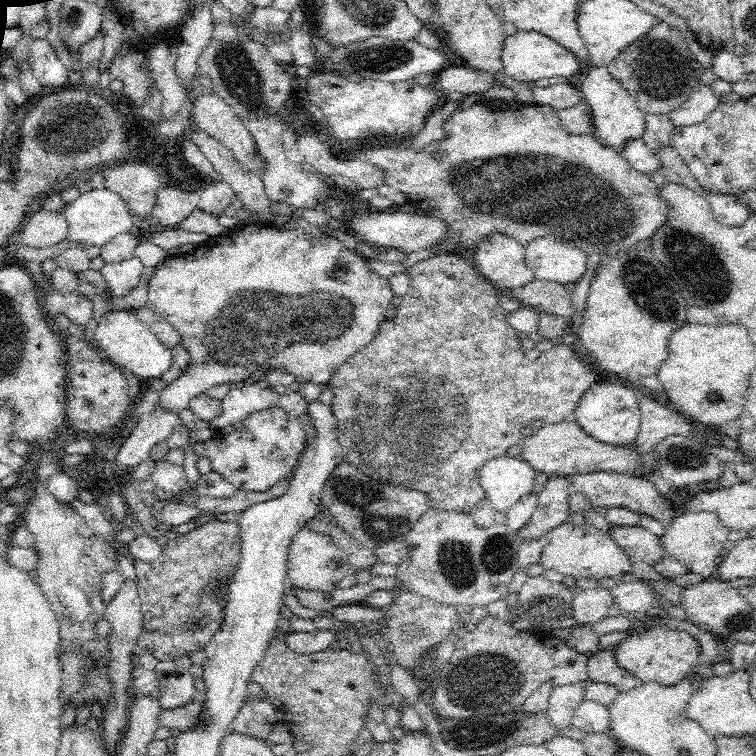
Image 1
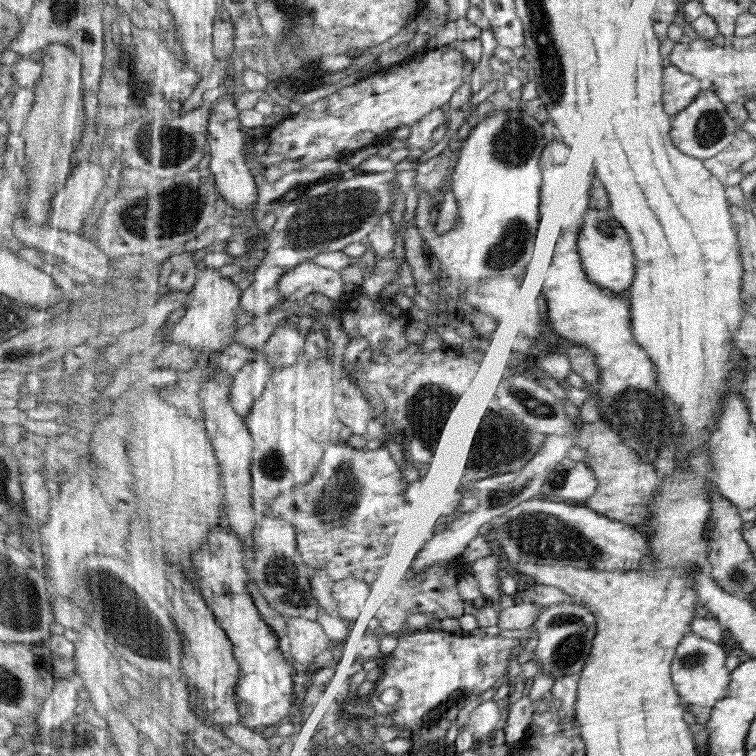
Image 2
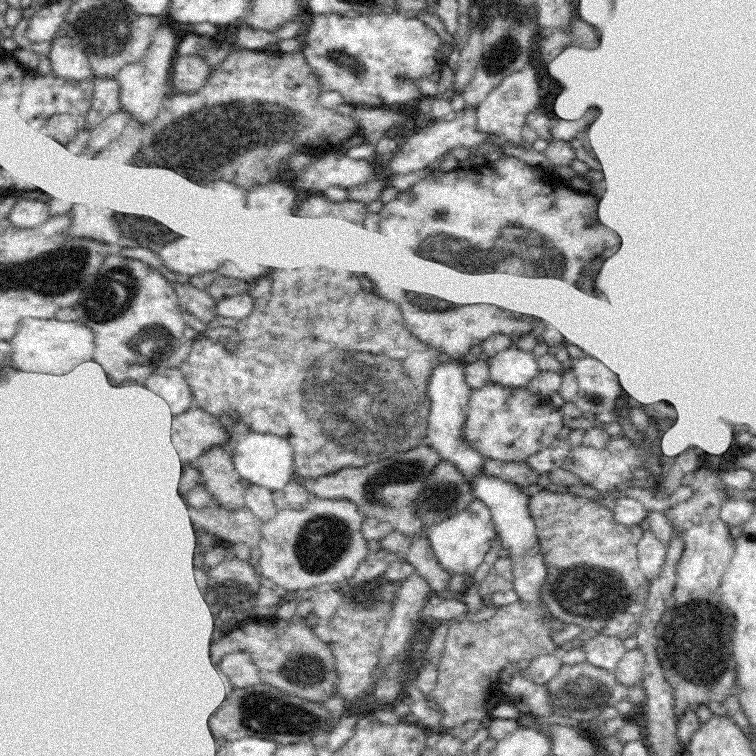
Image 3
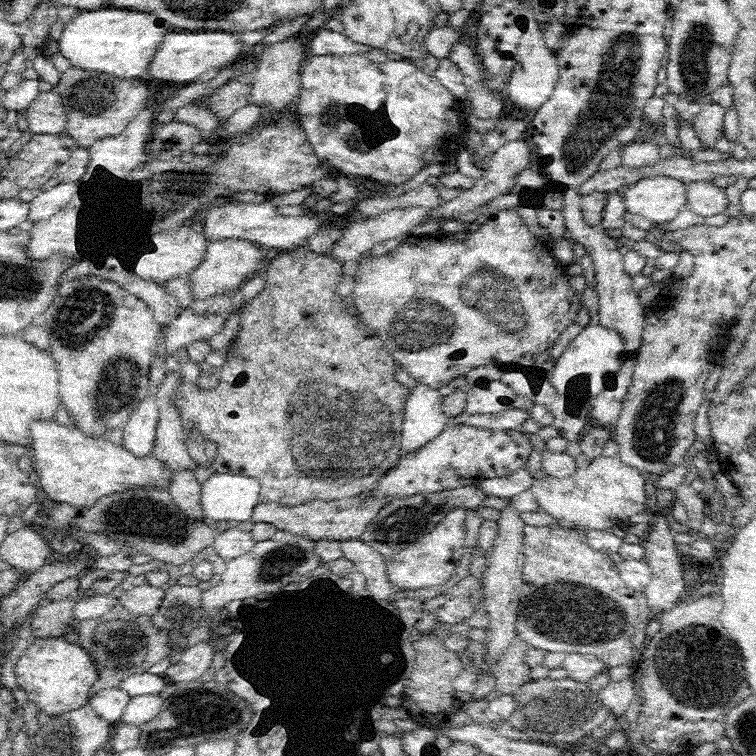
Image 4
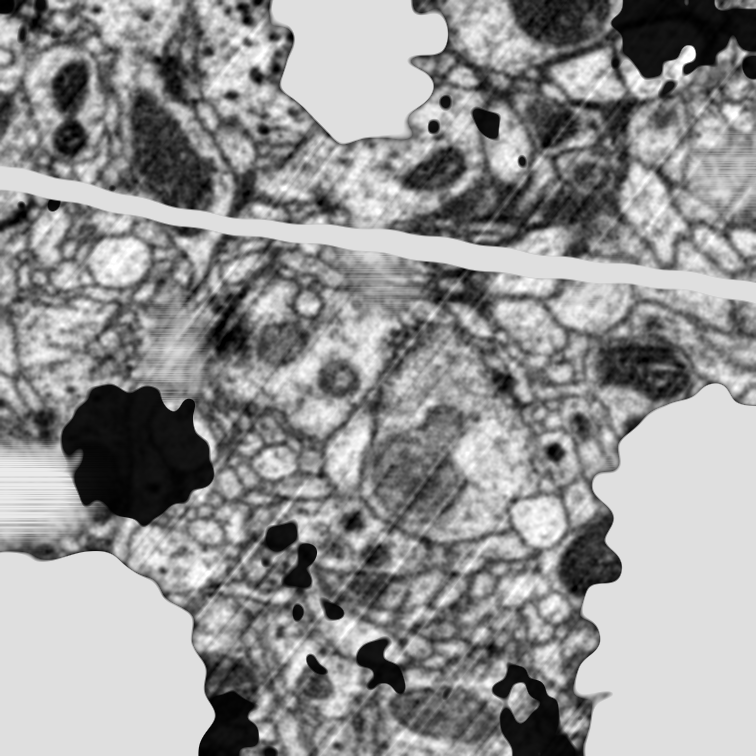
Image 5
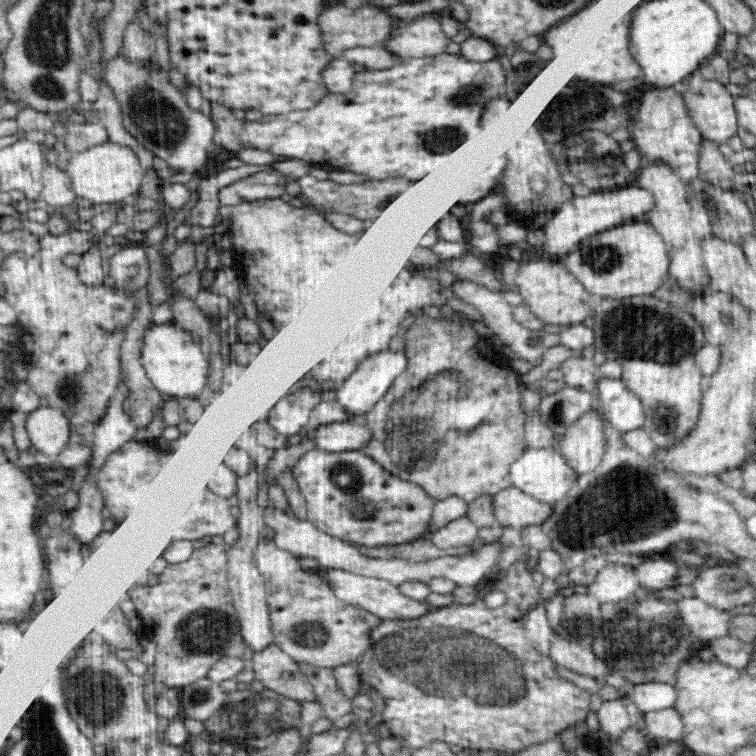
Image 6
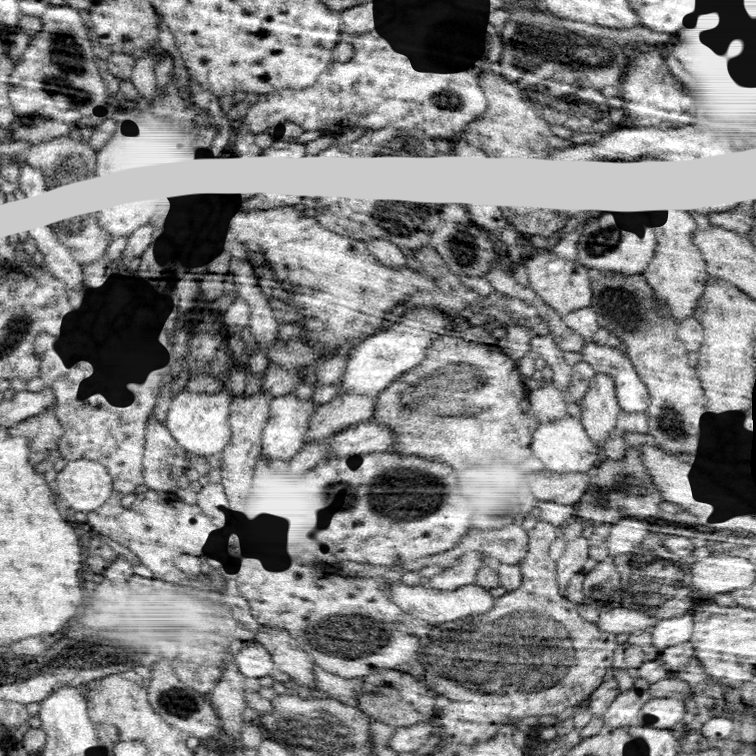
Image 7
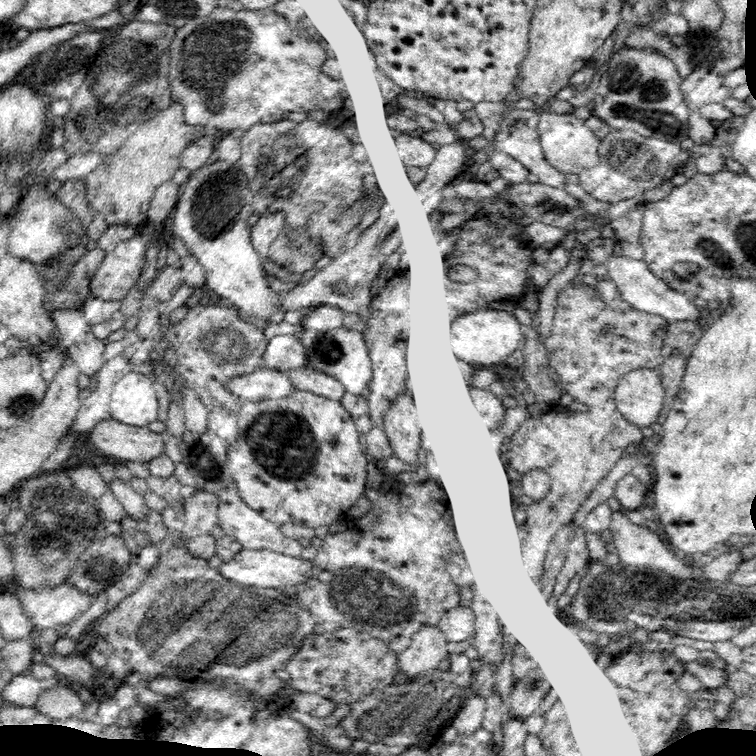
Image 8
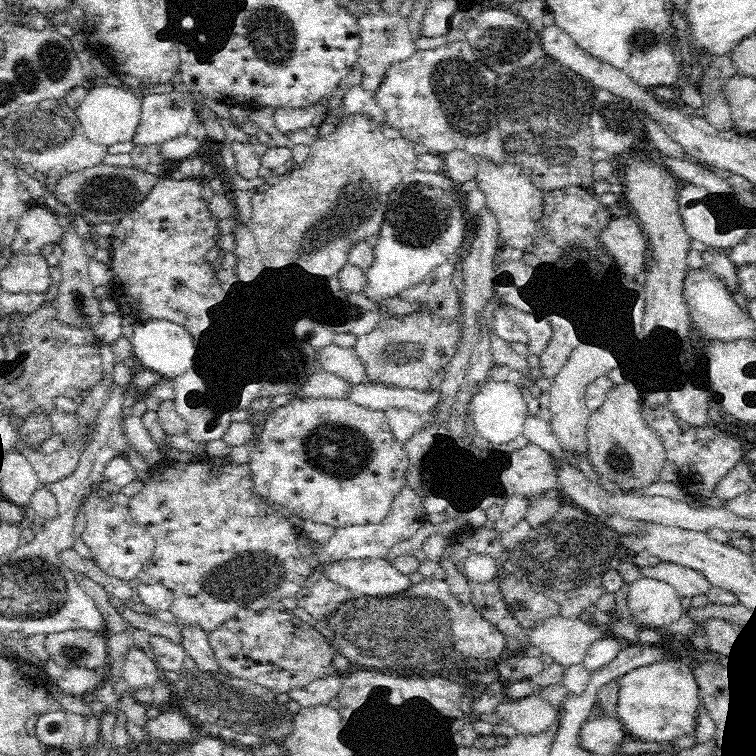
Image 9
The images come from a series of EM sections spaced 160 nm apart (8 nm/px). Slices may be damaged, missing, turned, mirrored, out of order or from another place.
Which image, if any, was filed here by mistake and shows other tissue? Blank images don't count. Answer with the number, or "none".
2

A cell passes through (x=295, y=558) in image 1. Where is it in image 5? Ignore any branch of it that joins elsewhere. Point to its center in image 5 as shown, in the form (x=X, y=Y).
(x=351, y=636)

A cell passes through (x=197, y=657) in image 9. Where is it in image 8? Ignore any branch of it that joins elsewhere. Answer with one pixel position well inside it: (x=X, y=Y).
(x=428, y=645)

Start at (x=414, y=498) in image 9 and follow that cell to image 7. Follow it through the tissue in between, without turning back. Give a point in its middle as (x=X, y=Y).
(x=463, y=573)

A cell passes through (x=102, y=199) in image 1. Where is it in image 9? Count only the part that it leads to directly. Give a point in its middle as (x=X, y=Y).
(x=110, y=116)

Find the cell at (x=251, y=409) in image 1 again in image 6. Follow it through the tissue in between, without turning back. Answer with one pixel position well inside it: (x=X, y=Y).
(x=291, y=414)

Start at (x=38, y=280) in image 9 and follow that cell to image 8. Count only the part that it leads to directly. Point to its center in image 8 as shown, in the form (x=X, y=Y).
(x=639, y=287)

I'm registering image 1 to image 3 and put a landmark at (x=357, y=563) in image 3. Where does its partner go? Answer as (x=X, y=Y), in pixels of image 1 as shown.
(x=425, y=584)

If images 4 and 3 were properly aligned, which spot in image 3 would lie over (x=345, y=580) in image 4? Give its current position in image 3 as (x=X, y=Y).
(x=380, y=564)

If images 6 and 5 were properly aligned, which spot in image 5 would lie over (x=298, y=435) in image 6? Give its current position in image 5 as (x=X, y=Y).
(x=295, y=486)

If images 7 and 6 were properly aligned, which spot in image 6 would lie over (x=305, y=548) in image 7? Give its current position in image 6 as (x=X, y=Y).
(x=300, y=533)

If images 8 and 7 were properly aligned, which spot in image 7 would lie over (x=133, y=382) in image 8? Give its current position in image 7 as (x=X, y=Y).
(x=564, y=418)

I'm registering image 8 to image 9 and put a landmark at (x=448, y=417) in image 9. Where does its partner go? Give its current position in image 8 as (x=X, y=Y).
(x=177, y=400)

